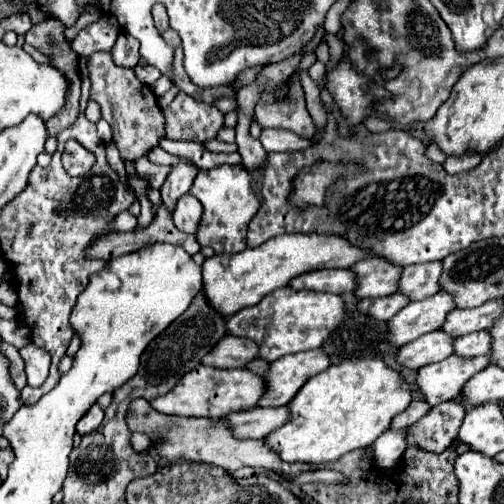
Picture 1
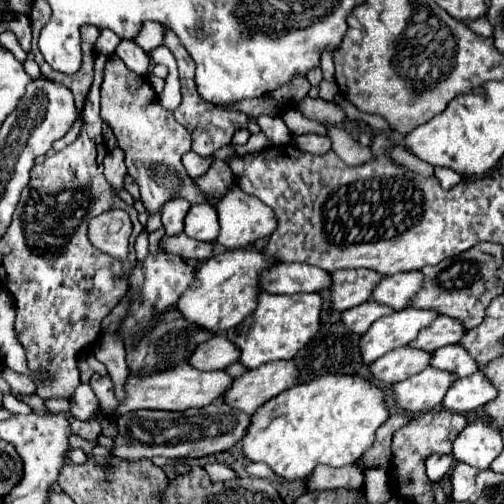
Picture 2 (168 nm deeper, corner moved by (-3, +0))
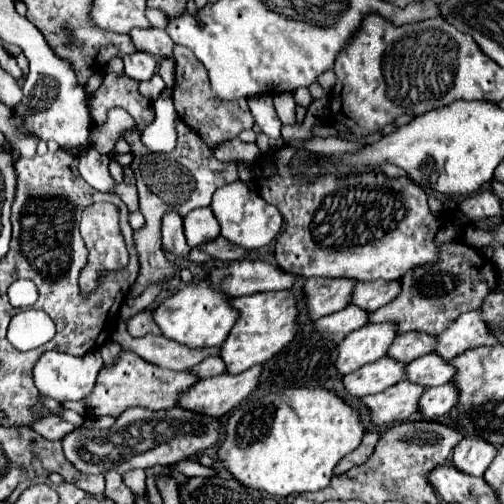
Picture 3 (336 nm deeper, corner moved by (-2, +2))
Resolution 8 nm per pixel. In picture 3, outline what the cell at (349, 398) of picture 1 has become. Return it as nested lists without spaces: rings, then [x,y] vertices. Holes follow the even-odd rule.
[[[288,388],[278,394],[248,400],[236,408],[226,424],[226,438],[218,450],[218,460],[236,480],[270,496],[290,496],[306,490],[322,490],[330,484],[336,464],[358,448],[364,436],[360,410],[344,402],[340,394],[328,388]]]

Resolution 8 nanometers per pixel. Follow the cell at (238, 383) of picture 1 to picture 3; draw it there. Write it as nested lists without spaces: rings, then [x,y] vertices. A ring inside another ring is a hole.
[[[124,350],[112,368],[100,370],[94,392],[86,400],[82,400],[82,404],[88,408],[88,414],[108,414],[114,418],[118,418],[126,408],[132,406],[142,406],[148,410],[168,410],[178,404],[182,392],[186,392],[192,384],[196,384],[196,380],[198,376],[188,370],[174,372],[158,368],[156,364],[142,360],[138,354]]]

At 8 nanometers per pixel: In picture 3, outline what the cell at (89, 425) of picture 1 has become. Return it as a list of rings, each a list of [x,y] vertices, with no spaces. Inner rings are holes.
[[[44,352],[38,358],[38,364],[34,366],[34,382],[36,388],[42,396],[50,396],[54,400],[58,400],[60,404],[68,402],[68,400],[84,400],[86,396],[90,396],[90,392],[94,390],[96,384],[96,376],[102,370],[102,358],[100,352],[88,352],[90,356],[70,356],[64,352]]]

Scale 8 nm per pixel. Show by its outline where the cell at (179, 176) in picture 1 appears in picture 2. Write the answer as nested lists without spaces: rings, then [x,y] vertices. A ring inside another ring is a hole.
[[[167,202],[167,206],[163,206],[161,220],[167,236],[177,236],[183,232],[183,218],[187,210],[189,210],[187,202]]]

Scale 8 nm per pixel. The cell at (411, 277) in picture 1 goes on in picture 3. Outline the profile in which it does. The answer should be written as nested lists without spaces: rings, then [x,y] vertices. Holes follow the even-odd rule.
[[[374,280],[374,284],[356,284],[352,294],[352,304],[368,312],[376,312],[378,308],[394,300],[394,296],[398,296],[398,284],[400,280],[394,280],[390,284],[386,284],[384,280]]]

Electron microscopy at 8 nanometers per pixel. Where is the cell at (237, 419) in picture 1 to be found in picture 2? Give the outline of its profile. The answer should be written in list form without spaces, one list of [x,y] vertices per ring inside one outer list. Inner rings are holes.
[[[213,402],[205,408],[189,408],[183,412],[159,412],[159,410],[135,410],[117,420],[117,436],[113,438],[111,454],[119,460],[141,458],[205,458],[223,452],[237,444],[247,430],[249,416]]]

